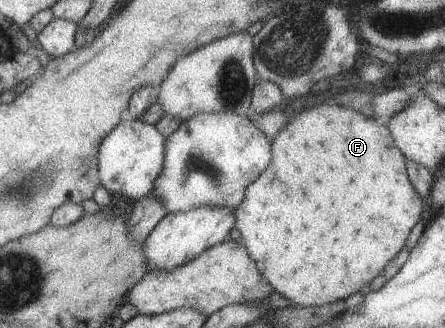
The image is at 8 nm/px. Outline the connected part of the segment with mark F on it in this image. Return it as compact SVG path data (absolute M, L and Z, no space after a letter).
M318 105L298 113L290 123L273 137L271 143L271 161L258 178L246 187L242 203L235 208L235 228L240 232L242 245L254 264L260 277L273 291L299 307L321 307L338 299L346 300L350 295L365 290L370 281L382 274L388 261L402 249L404 241L412 227L418 223L427 202L420 198L411 187L406 173L406 159L394 145L394 141L384 121L365 117L360 113L340 105Z

